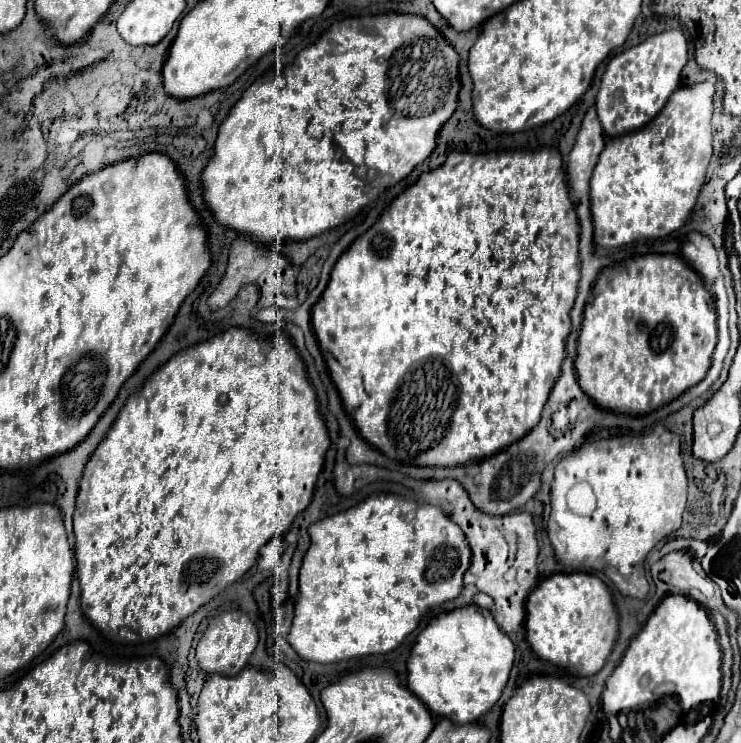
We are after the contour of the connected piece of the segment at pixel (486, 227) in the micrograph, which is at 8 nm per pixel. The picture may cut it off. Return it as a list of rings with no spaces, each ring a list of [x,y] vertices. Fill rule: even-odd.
[[[558,149],[478,155],[452,153],[442,167],[422,173],[412,187],[400,193],[380,219],[350,245],[350,255],[340,255],[326,291],[310,309],[312,327],[332,383],[362,439],[390,459],[416,467],[456,467],[472,459],[490,457],[522,439],[540,421],[544,403],[560,375],[566,337],[570,333],[570,309],[580,281],[578,233],[578,217],[568,197]]]

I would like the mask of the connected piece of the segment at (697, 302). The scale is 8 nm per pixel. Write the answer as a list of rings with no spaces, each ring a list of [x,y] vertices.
[[[650,253],[606,267],[592,293],[574,367],[582,391],[598,407],[646,415],[706,377],[716,347],[714,299],[680,255]]]

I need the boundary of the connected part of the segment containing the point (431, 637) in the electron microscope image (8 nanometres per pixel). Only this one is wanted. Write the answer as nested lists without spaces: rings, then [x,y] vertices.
[[[466,605],[432,619],[408,657],[408,687],[426,707],[452,723],[474,723],[500,699],[514,661],[510,637],[498,629],[490,611]]]

